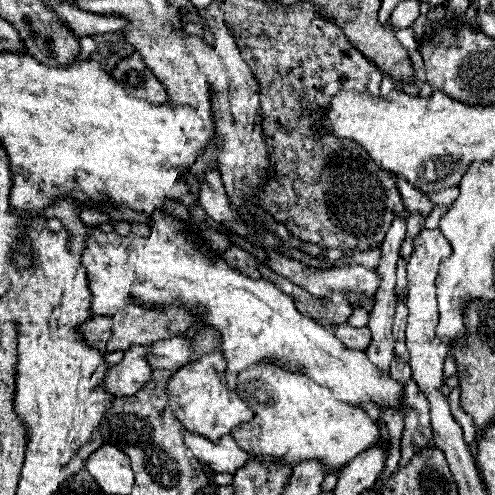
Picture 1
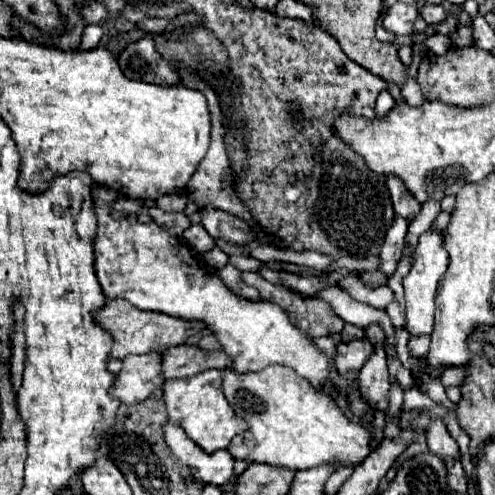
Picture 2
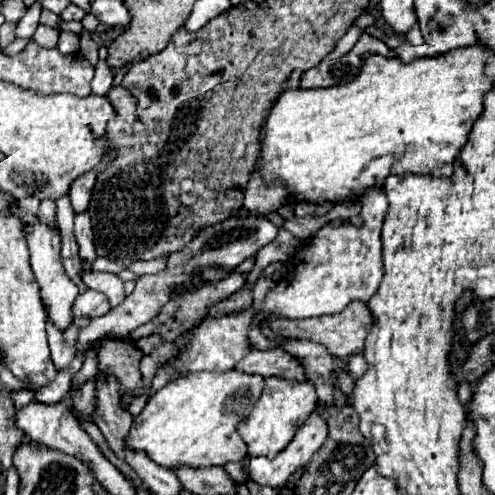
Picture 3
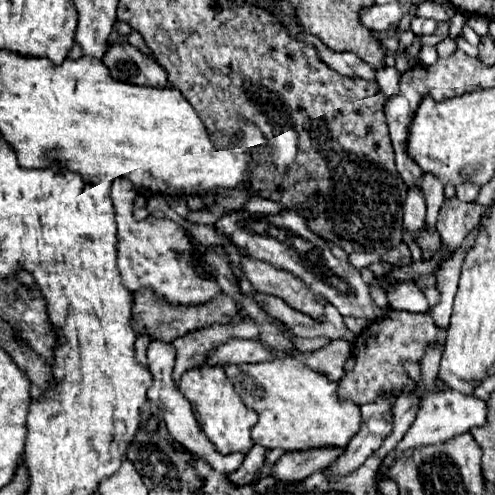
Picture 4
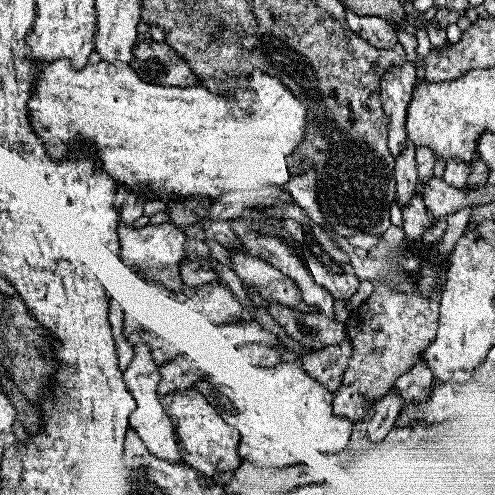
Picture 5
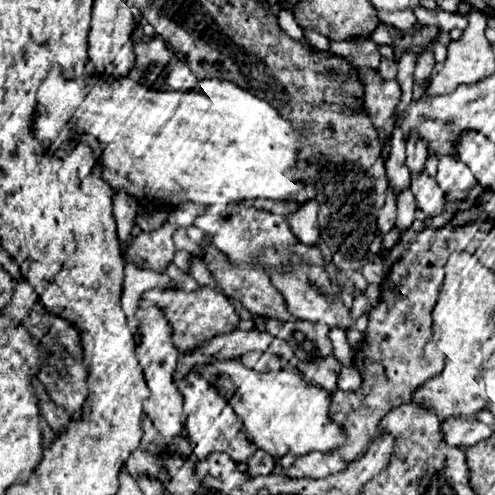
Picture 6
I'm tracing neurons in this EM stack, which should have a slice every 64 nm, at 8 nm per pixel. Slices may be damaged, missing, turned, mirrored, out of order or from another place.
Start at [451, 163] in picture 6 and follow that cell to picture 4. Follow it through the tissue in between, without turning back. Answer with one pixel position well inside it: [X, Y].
[467, 192]

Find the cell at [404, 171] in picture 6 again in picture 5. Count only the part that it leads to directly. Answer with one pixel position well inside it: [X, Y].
[407, 175]

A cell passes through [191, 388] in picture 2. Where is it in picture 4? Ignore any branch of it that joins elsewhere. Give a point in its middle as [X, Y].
[225, 420]

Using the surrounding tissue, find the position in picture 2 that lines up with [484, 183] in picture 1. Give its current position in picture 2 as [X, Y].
[480, 196]

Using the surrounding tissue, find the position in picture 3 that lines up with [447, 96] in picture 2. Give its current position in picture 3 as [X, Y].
[61, 91]

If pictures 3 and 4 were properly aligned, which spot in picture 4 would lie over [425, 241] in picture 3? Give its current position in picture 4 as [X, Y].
[70, 232]

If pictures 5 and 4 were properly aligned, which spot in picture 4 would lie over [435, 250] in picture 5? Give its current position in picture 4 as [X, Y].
[448, 263]

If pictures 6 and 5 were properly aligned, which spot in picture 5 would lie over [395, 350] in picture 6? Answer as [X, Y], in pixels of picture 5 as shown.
[392, 320]

